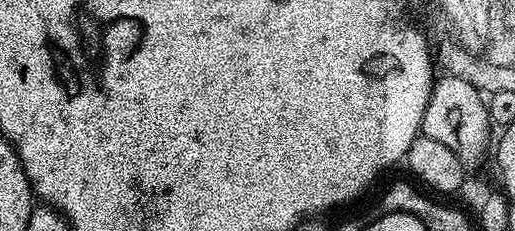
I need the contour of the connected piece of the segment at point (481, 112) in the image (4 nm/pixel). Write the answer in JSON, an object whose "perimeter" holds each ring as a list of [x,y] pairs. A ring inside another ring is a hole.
{"perimeter":[[[448,74],[442,77],[442,80],[440,77],[433,81],[427,110],[423,110],[420,135],[435,138],[435,142],[448,146],[465,169],[473,170],[480,166],[485,151],[488,148],[490,151],[491,148],[491,125],[486,97],[481,89],[471,86],[471,82],[463,82],[463,78],[455,78]]]}

